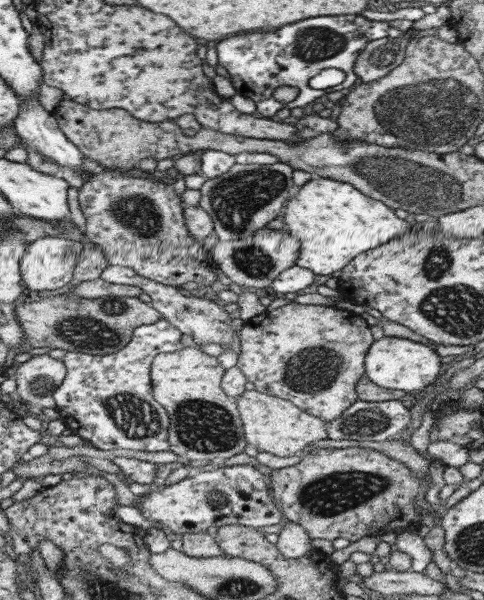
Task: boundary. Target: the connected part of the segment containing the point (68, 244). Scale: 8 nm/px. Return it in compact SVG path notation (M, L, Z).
M42 237L27 244L25 254L20 258L20 275L23 287L30 291L52 291L60 289L74 279L73 271L78 263L80 255L86 242L74 241L64 237Z

